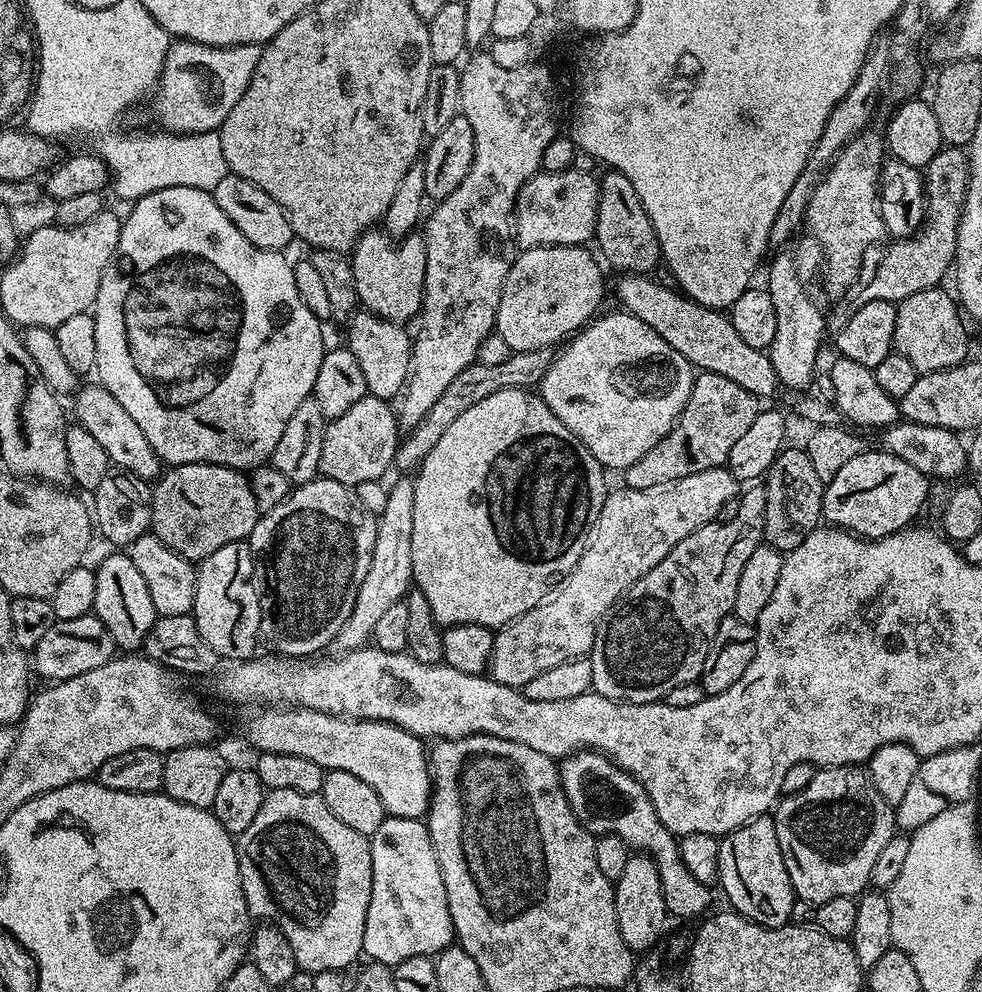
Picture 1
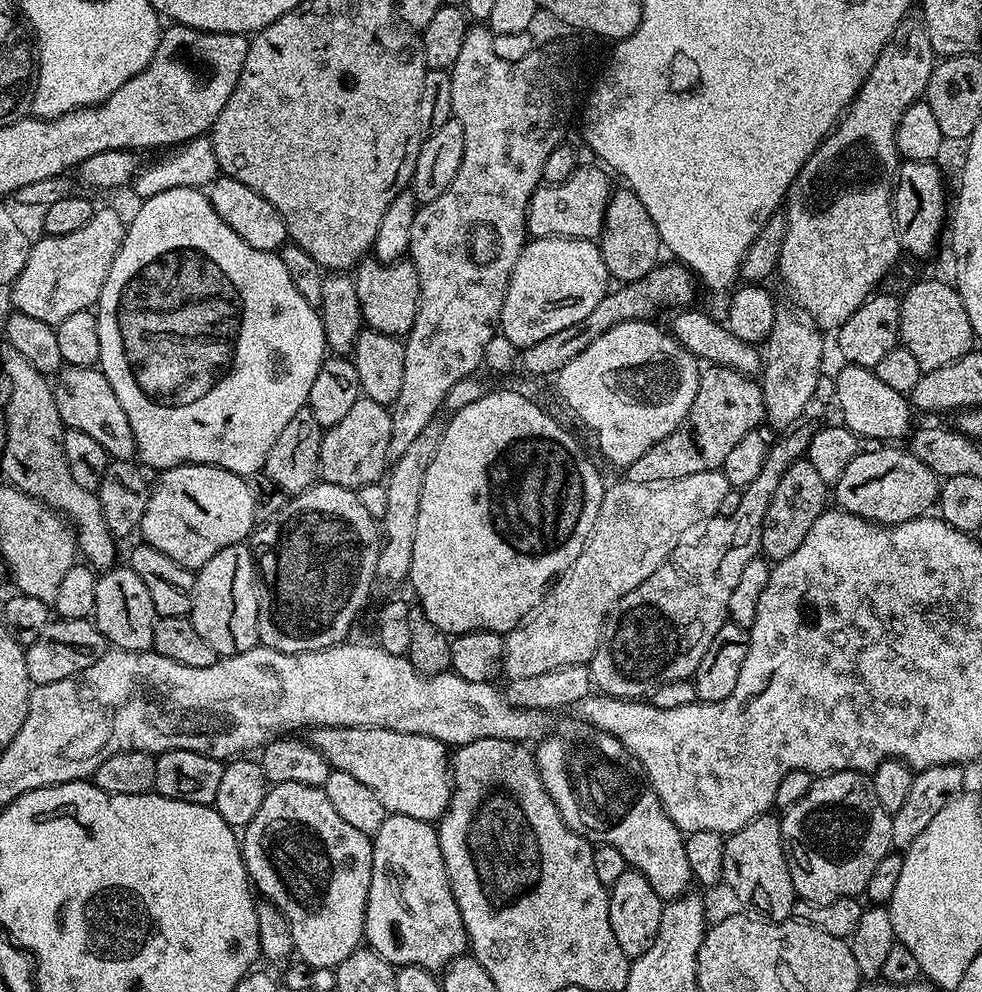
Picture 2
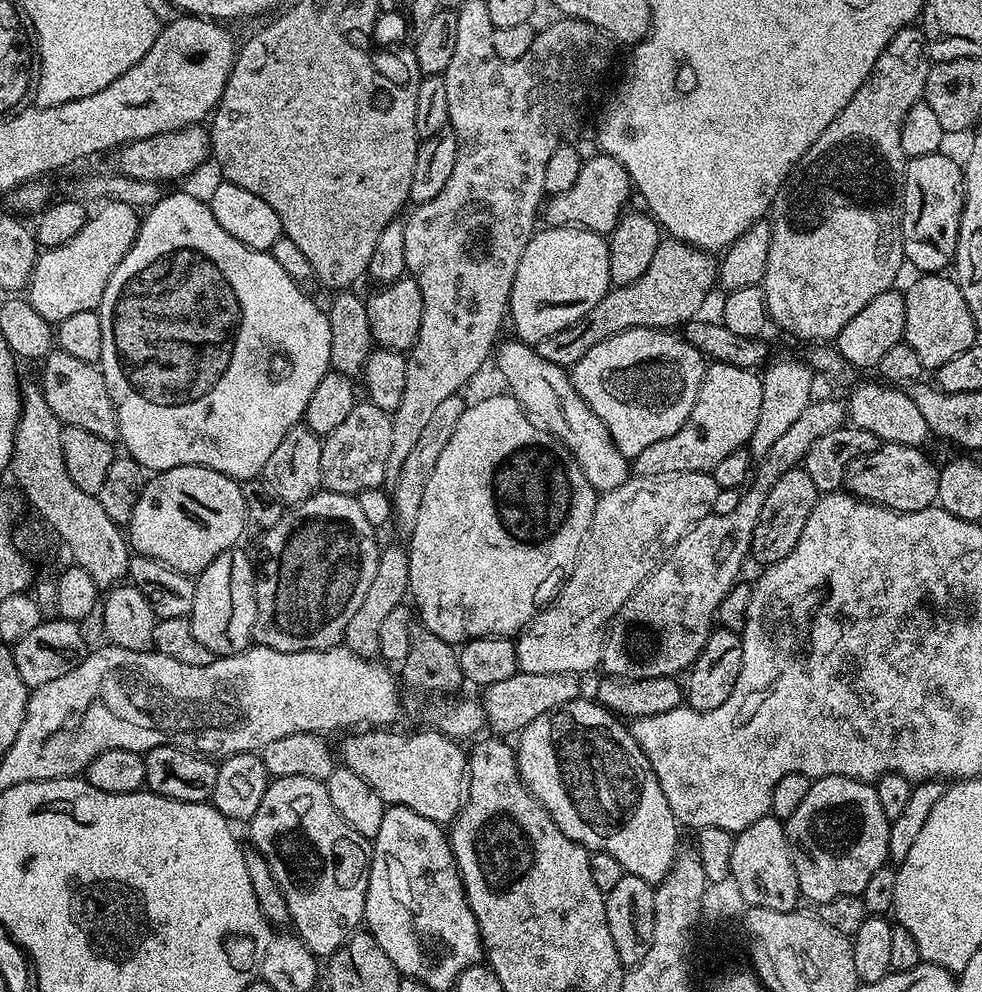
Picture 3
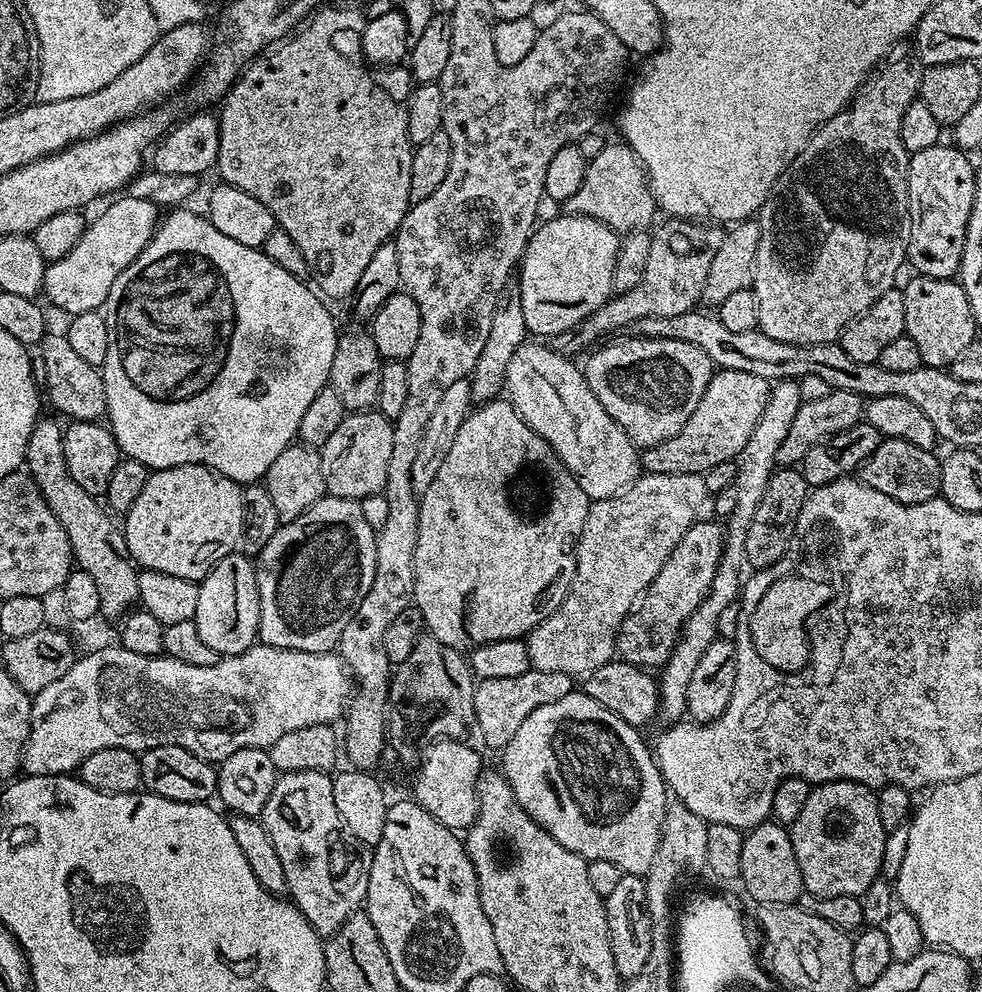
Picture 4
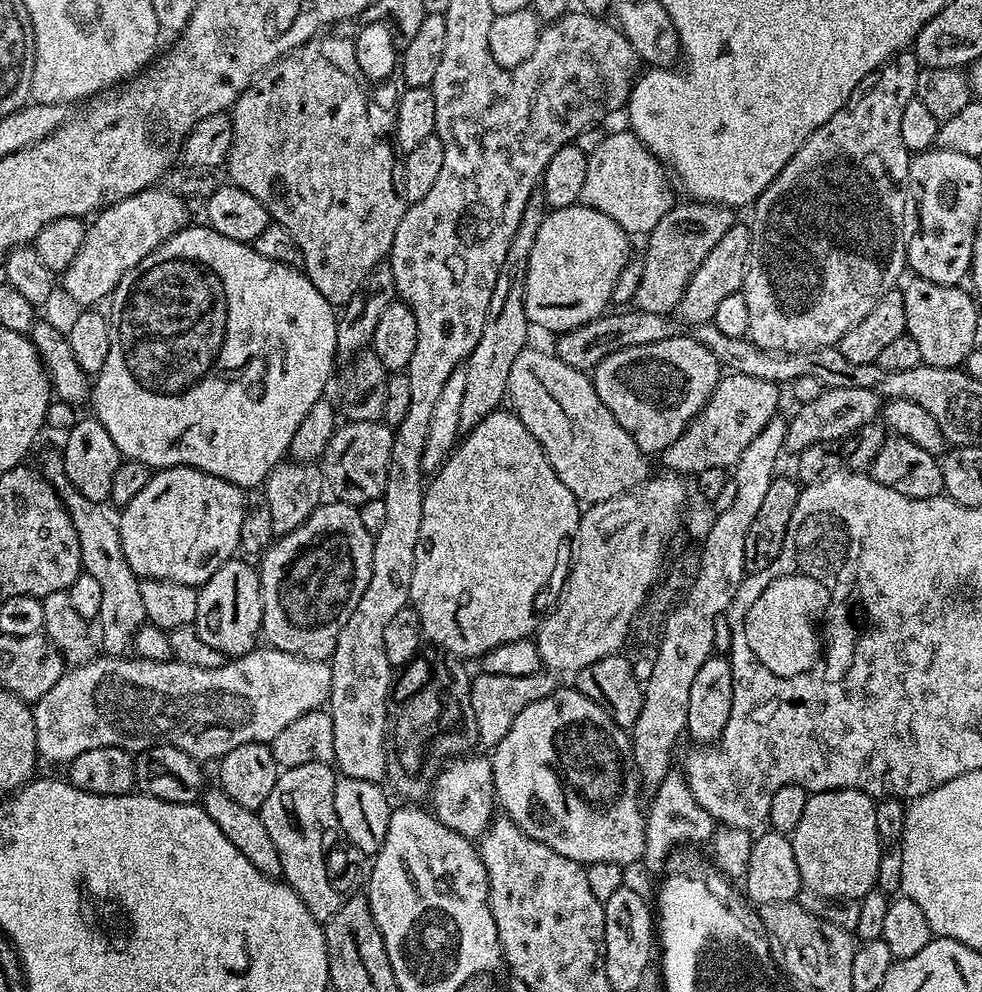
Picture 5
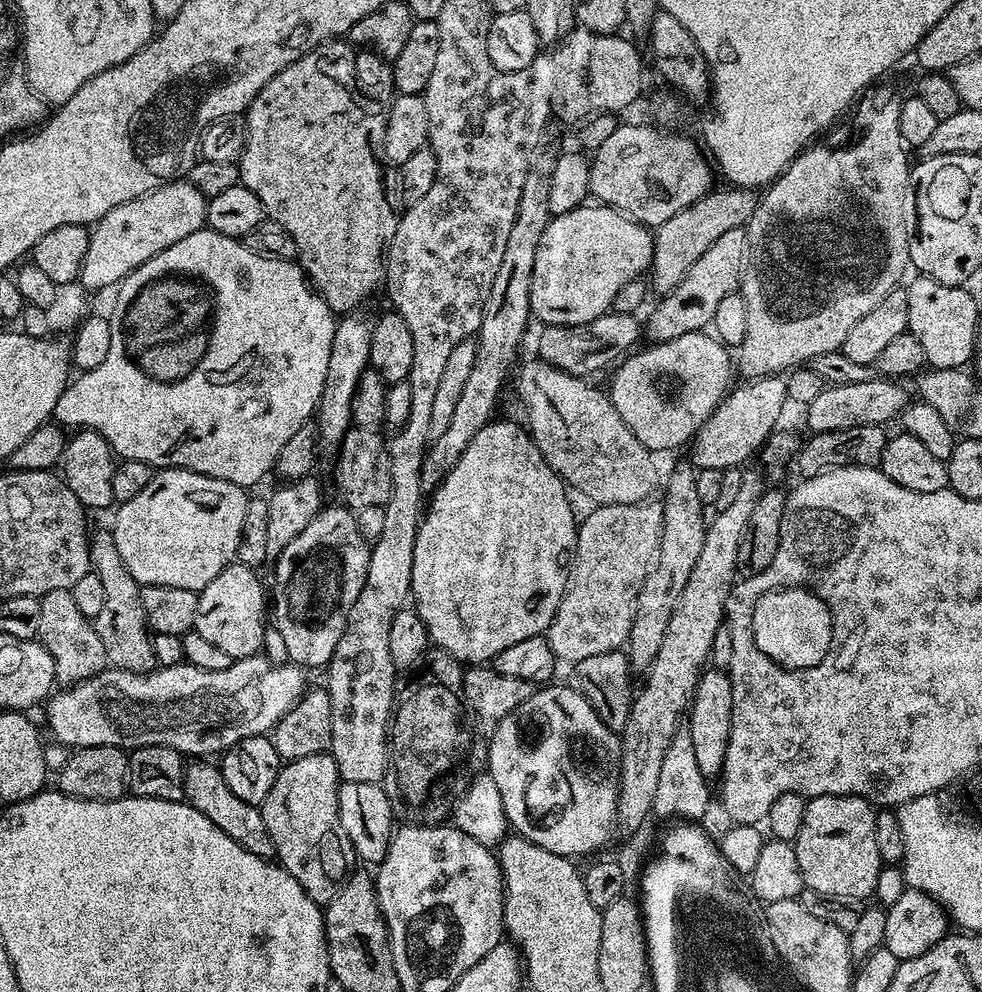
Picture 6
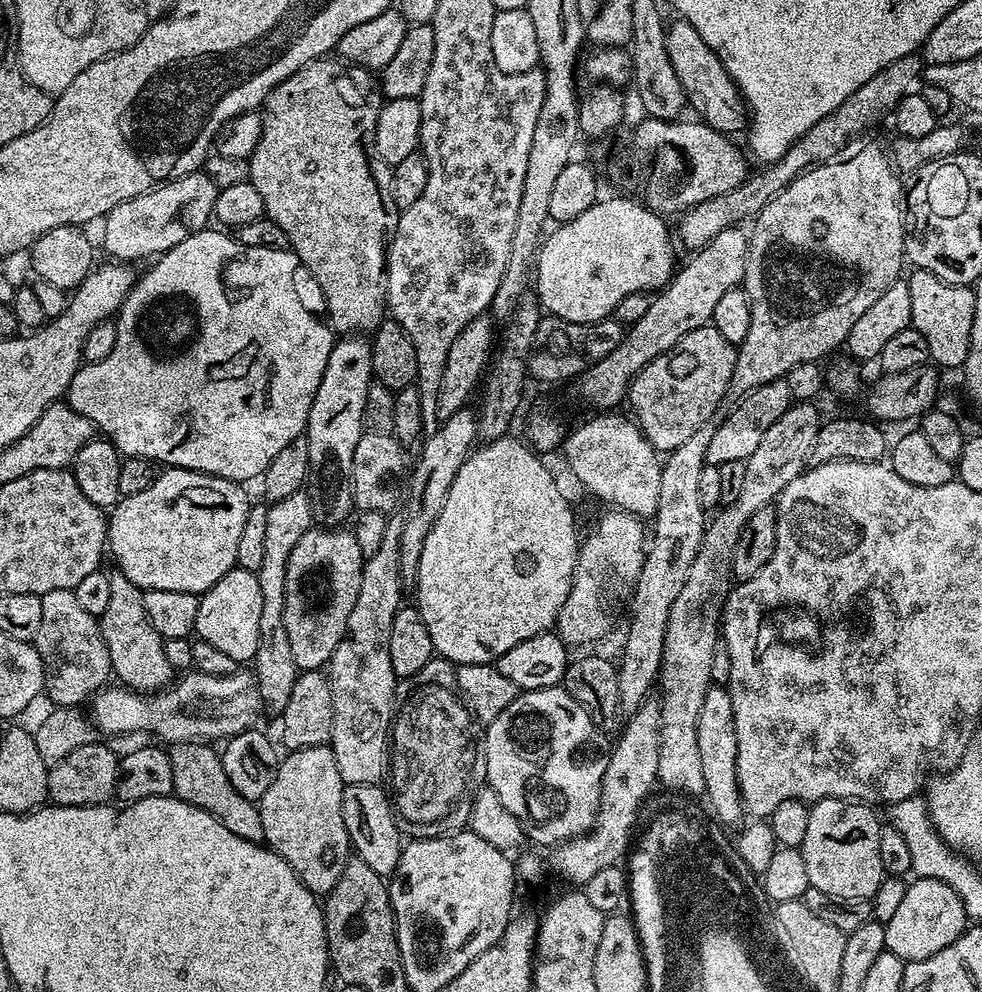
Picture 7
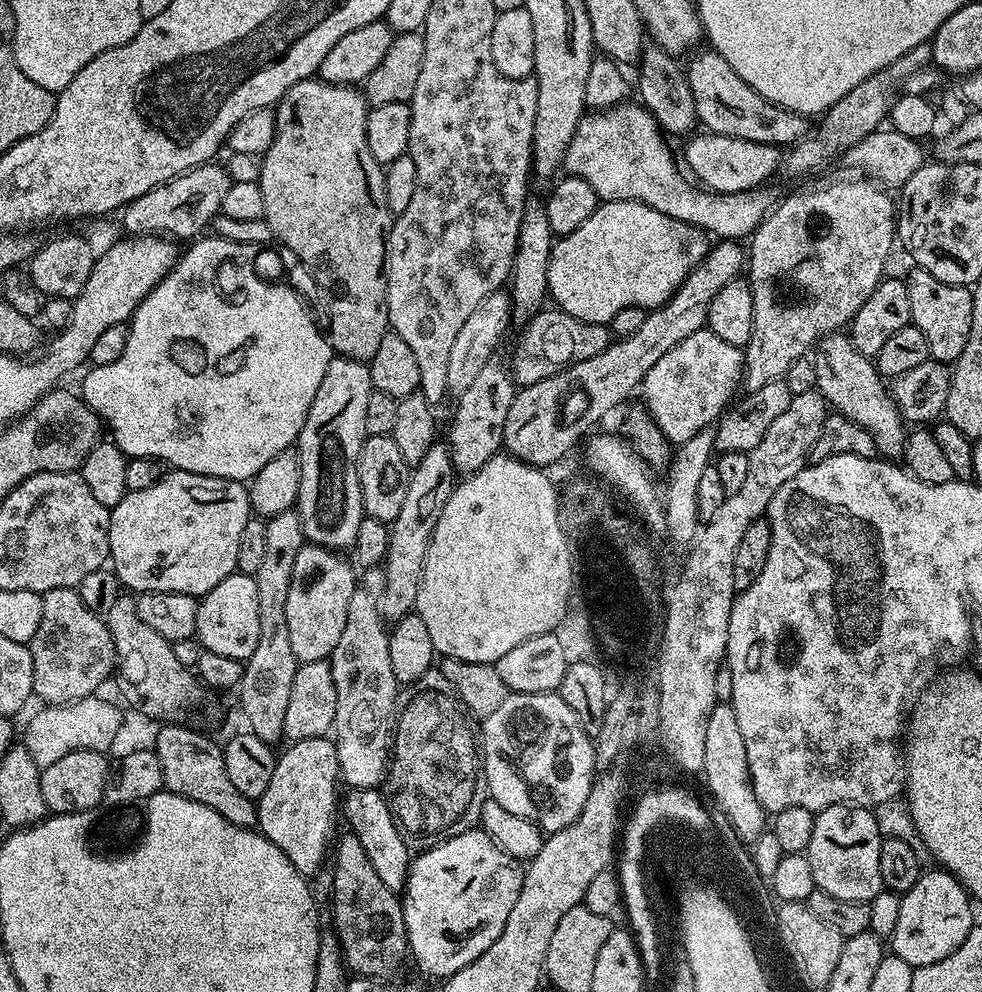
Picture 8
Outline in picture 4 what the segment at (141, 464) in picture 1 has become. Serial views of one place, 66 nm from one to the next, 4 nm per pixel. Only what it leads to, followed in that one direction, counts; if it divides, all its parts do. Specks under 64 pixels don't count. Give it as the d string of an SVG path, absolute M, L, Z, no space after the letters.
M45 331L38 345L40 351L40 360L38 356L38 364L44 367L44 380L42 376L42 388L46 393L46 400L53 404L62 415L68 416L69 421L73 420L95 420L99 421L101 417L107 413L106 406L106 390L104 389L104 374L103 371L94 366L90 366L90 362L86 362L78 354L74 354L73 348L70 346L67 335L63 331L52 332Z

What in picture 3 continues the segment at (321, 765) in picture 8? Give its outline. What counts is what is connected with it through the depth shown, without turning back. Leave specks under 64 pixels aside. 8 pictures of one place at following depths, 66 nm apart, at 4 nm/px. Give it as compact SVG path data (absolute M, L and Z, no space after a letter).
M275 778L269 783L266 794L262 794L262 806L252 815L250 821L252 827L251 847L255 848L266 858L270 870L274 874L274 882L278 882L278 890L282 890L282 898L286 898L286 906L290 910L290 924L295 935L299 936L302 943L318 958L333 956L335 952L348 941L348 937L361 927L366 906L366 890L370 878L370 866L372 865L372 844L369 837L358 834L346 822L342 822L342 814L334 810L334 802L330 802L330 794L326 790L323 780L314 778Z

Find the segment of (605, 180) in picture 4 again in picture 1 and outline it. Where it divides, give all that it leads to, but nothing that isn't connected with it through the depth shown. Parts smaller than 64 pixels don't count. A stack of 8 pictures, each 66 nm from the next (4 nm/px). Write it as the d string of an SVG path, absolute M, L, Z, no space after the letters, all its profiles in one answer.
M574 167L567 172L537 172L525 182L516 199L514 239L517 245L521 249L559 244L587 245L596 234L599 193L600 186L592 172L580 172Z

